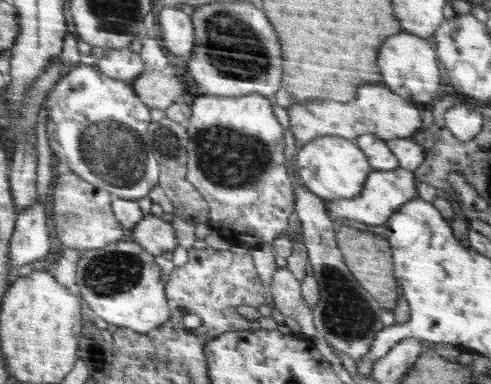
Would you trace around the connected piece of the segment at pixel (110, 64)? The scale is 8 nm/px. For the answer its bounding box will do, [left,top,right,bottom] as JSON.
[97,47,148,81]

